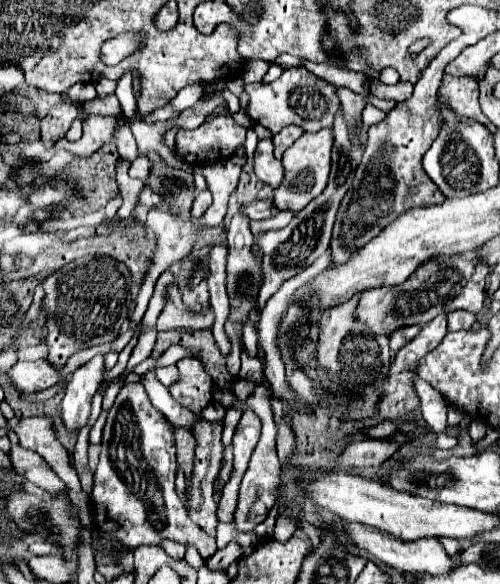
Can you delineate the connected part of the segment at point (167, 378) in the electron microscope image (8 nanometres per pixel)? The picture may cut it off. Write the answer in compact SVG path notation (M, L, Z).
M173 364L173 366L161 366L161 368L157 368L157 370L155 370L155 372L157 372L157 378L159 378L159 382L161 382L161 384L171 386L171 384L176 382L177 370L174 365L176 364Z

